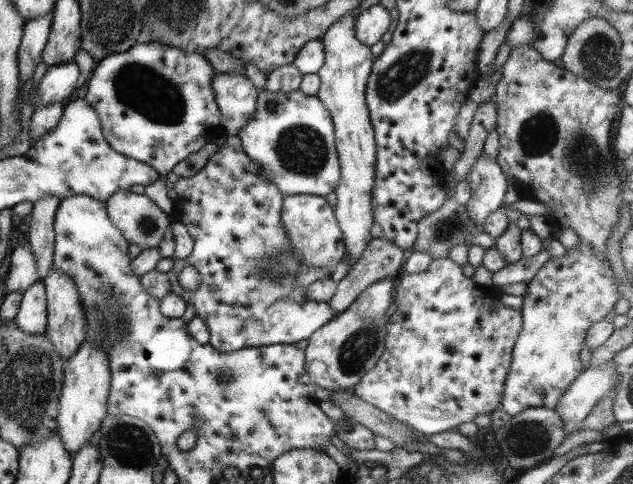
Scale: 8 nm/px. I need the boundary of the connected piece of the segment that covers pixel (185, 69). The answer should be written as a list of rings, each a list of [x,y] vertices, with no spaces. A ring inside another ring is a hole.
[[[160,43],[134,44],[132,48],[128,48],[128,50],[124,52],[110,54],[97,63],[94,63],[93,69],[84,85],[82,98],[98,113],[103,137],[116,152],[119,152],[122,156],[127,156],[128,158],[151,166],[162,177],[168,174],[180,160],[184,160],[188,154],[200,150],[202,146],[210,142],[210,140],[214,138],[211,135],[213,127],[221,127],[220,111],[218,110],[217,104],[214,102],[214,95],[210,88],[210,79],[212,79],[212,76],[214,76],[212,67],[210,67],[210,64],[204,60],[204,57],[196,51],[187,53],[175,46]]]

